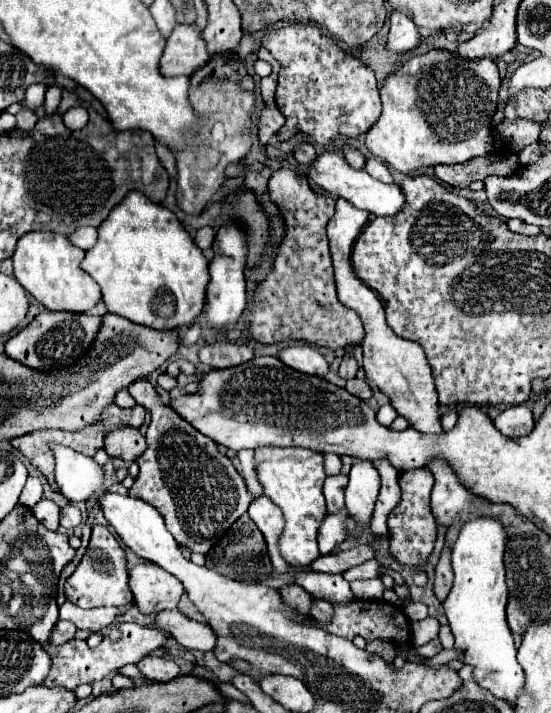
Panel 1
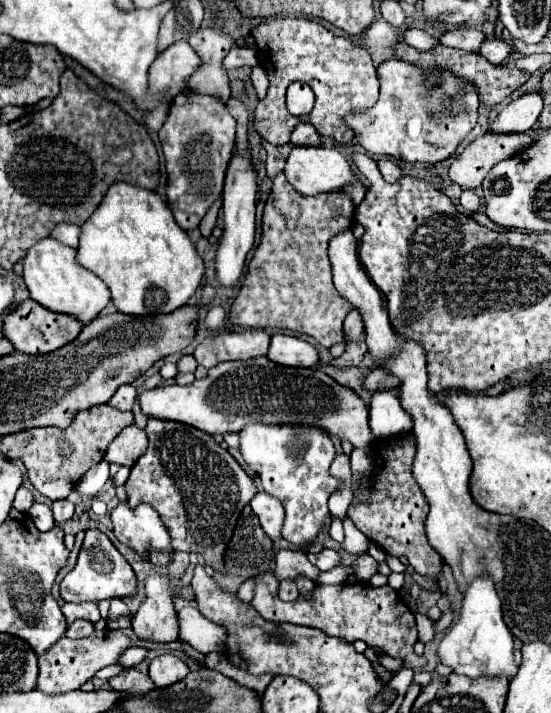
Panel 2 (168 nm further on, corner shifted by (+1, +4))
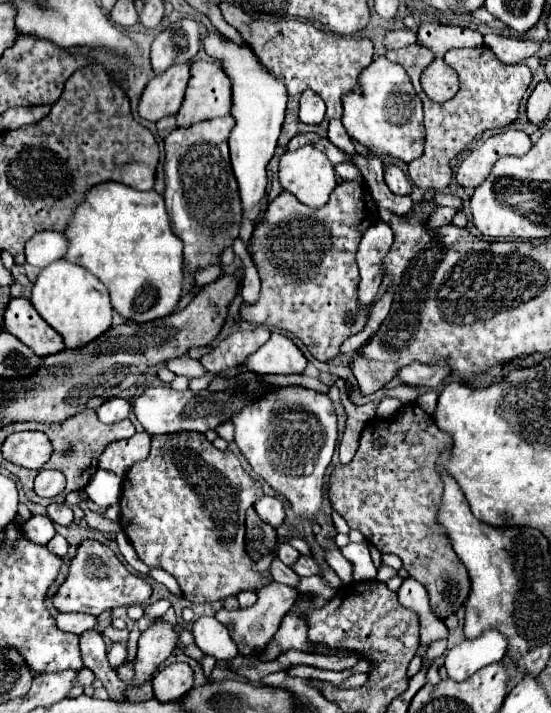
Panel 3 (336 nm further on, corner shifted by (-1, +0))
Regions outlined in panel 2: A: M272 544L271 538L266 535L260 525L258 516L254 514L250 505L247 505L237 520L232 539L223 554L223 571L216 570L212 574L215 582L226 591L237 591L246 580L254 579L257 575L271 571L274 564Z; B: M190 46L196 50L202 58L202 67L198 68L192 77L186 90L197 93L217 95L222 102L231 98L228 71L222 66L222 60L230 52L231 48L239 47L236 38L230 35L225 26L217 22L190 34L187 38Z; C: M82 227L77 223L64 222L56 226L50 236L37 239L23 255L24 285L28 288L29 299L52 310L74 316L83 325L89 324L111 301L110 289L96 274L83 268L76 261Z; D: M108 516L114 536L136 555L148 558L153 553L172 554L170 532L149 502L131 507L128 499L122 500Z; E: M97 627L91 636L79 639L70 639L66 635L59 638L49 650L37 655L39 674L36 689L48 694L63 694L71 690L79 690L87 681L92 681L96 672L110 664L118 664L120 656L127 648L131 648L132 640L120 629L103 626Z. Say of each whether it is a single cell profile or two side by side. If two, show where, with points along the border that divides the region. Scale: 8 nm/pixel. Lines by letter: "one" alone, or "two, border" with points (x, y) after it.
A: one
B: one
C: two, border (50, 237), (58, 239), (76, 249)
D: one
E: one

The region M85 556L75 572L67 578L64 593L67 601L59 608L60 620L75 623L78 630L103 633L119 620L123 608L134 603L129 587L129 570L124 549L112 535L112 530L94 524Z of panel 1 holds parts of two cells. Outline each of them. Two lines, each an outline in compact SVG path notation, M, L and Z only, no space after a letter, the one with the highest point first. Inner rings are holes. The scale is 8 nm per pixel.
M94 524L85 556L75 572L67 578L64 593L68 602L81 608L122 607L134 603L129 587L129 570L124 549L112 535L112 530L101 524Z
M66 601L59 608L60 620L75 623L78 630L87 632L103 633L112 623L119 620L122 614L122 607L99 607L85 609L72 602Z

